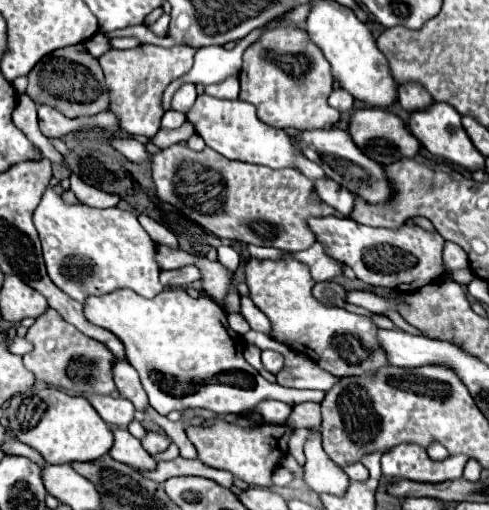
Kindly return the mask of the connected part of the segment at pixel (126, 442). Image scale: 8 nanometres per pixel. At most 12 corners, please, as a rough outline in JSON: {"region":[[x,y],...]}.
{"region":[[115,428],[109,456],[137,470],[155,468],[141,442]]}

